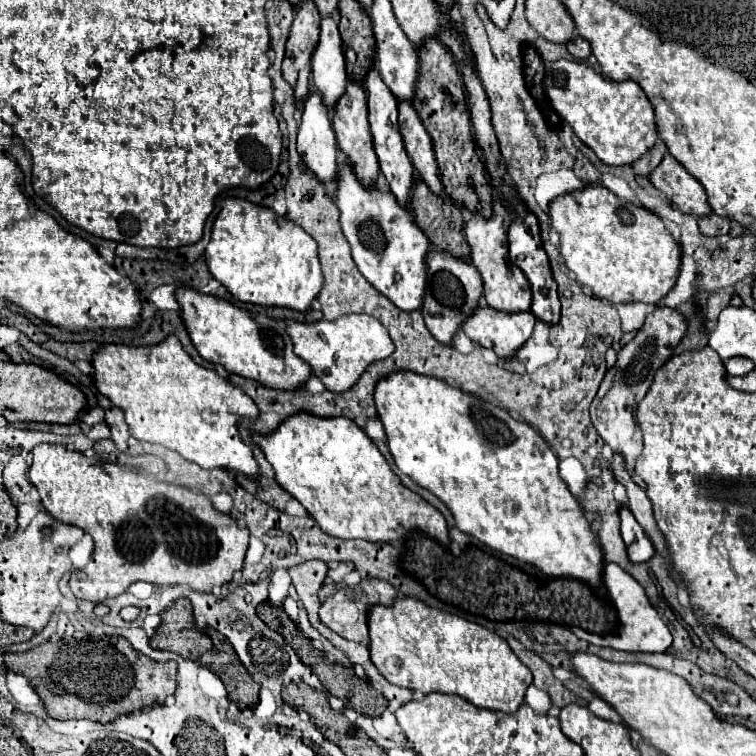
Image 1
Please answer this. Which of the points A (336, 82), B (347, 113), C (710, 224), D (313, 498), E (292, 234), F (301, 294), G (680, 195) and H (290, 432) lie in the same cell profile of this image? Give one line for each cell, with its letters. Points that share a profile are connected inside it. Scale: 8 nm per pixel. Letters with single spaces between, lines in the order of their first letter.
A
B
C
D H
E F
G

